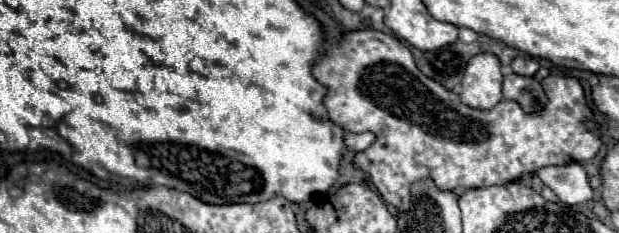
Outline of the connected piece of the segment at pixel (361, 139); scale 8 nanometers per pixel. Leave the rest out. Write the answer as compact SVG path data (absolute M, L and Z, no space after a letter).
M365 132L361 134L347 133L344 136L344 144L347 152L357 152L365 150L369 147L376 137L372 132Z

